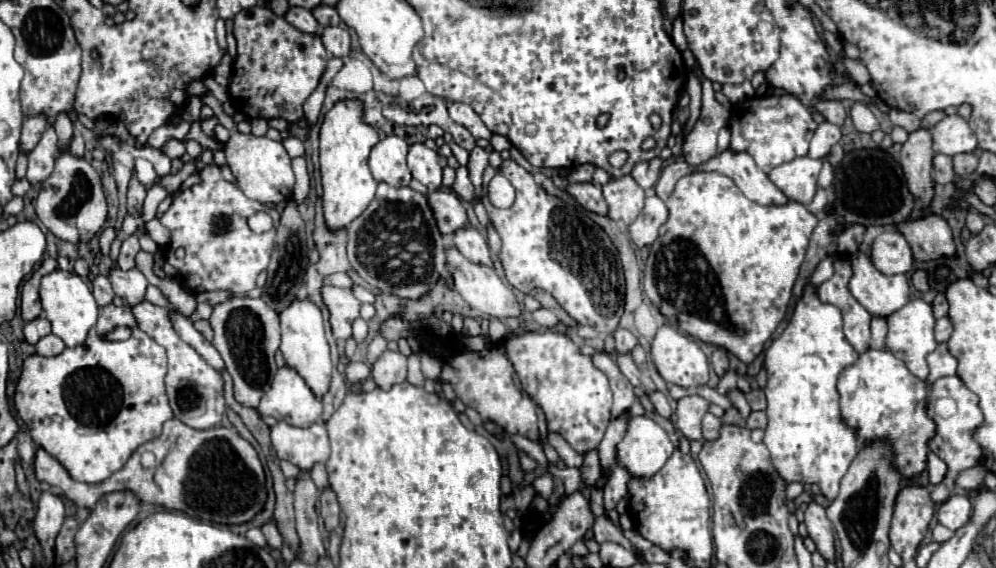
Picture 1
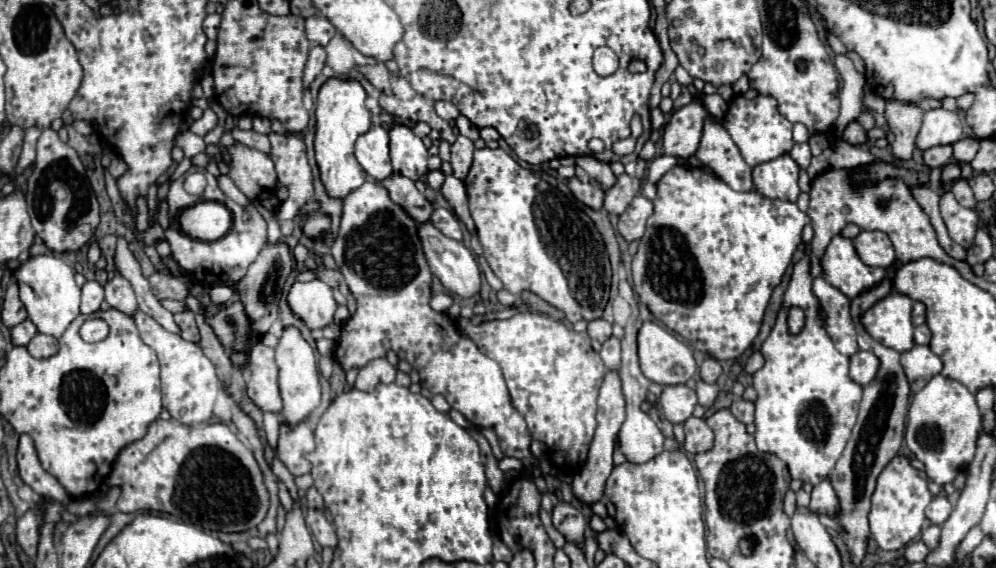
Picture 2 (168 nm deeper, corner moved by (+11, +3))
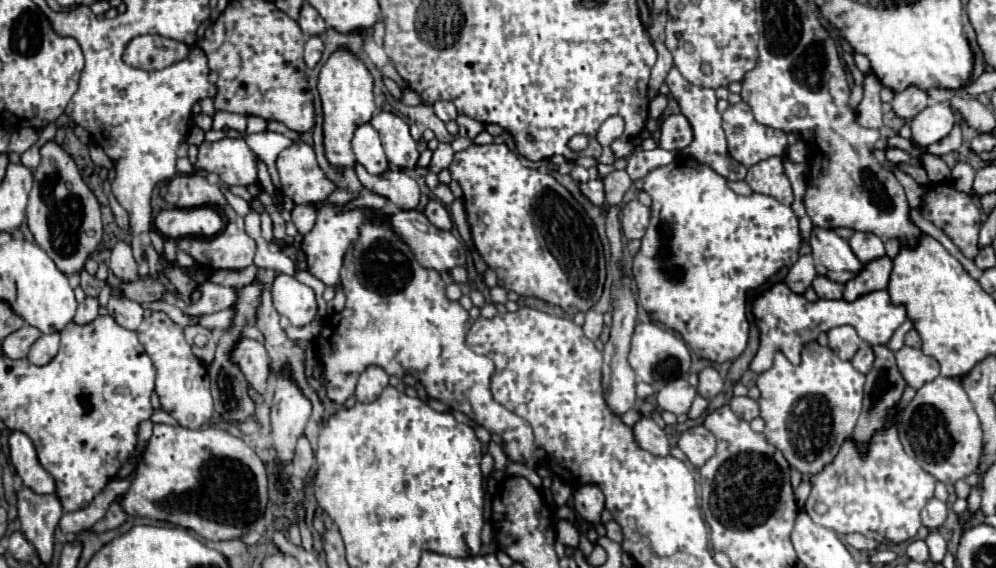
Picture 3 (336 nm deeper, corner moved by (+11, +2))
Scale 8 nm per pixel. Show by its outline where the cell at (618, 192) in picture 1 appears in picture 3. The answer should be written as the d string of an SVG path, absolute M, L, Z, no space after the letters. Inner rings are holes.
M682 157L670 165L652 169L652 173L638 179L634 185L652 197L650 225L632 263L640 305L648 315L652 315L652 321L670 329L674 327L698 357L716 363L734 361L748 343L748 297L778 269L790 267L798 261L798 217L790 207L782 205L774 197L758 193L752 193L750 197L736 195L724 177L692 157Z

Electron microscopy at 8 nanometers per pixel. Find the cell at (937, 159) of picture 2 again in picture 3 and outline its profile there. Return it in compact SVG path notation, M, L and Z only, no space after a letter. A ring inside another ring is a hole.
M956 123L956 129L952 129L952 133L948 133L948 137L944 137L944 141L938 141L936 145L930 145L928 151L942 157L946 153L956 151L960 145L962 145L962 131L960 131L960 125Z

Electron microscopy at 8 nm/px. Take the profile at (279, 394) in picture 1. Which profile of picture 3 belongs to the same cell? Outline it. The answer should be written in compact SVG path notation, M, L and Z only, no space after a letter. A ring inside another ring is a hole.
M244 337L236 341L236 349L232 349L232 361L236 361L248 383L258 393L264 393L266 379L270 373L270 359L266 347L260 341Z

